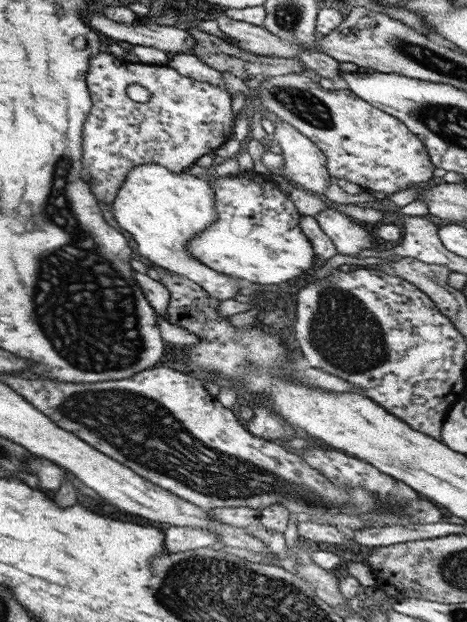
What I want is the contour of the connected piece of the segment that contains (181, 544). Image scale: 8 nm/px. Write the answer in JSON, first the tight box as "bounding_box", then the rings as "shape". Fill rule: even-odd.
{"bounding_box":[164,526,218,552],"shape":[[[170,526],[164,531],[164,552],[186,552],[196,548],[210,547],[218,541],[218,536],[210,530]]]}

